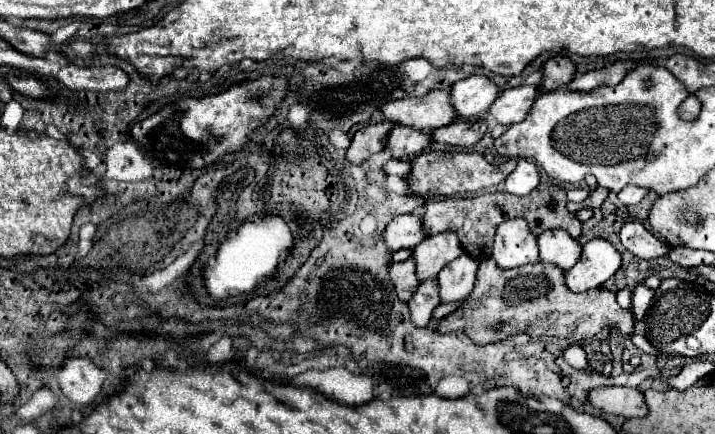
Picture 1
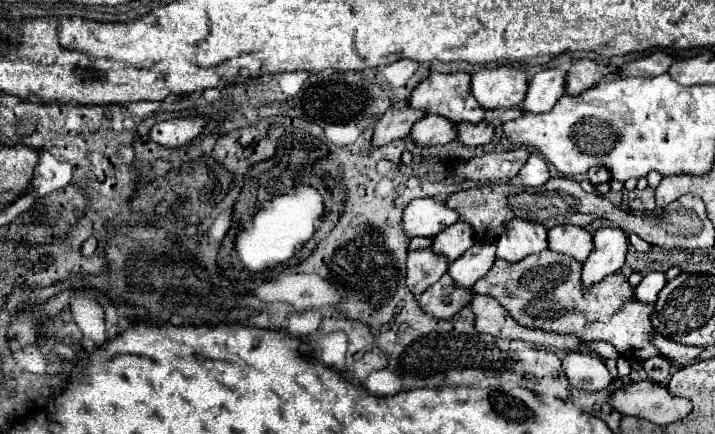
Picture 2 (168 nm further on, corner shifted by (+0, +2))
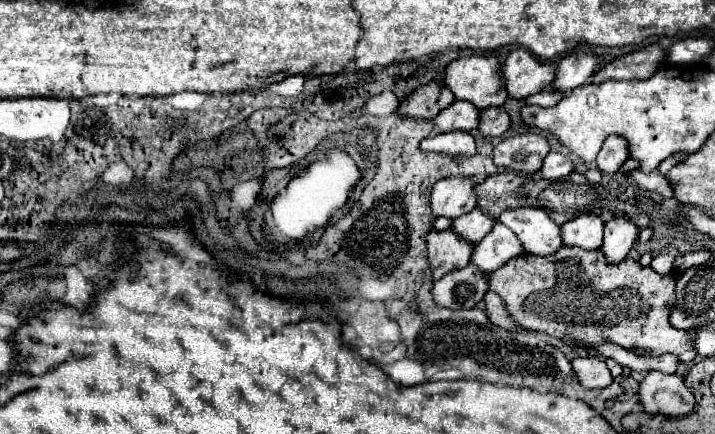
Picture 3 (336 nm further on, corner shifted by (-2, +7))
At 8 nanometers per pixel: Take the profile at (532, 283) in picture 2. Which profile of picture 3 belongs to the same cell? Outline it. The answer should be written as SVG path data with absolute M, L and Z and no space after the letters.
M561 246L559 252L551 256L517 256L499 270L489 272L487 282L507 302L509 314L521 328L547 332L555 338L567 334L581 344L601 344L603 340L611 340L627 350L655 356L671 352L681 362L691 362L695 358L695 348L691 344L695 330L677 330L669 324L669 312L675 304L675 274L659 276L651 268L641 268L637 260L625 258L619 264L609 266L601 250Z

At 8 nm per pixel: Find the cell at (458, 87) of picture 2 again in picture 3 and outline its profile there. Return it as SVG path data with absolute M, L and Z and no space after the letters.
M469 56L453 60L441 84L455 94L457 100L467 100L479 110L501 106L507 98L503 80L499 80L499 58Z

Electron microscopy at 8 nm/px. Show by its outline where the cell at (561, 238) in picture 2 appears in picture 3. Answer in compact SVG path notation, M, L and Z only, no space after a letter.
M583 214L561 226L561 238L567 246L579 246L583 250L599 250L603 242L603 222L599 216Z

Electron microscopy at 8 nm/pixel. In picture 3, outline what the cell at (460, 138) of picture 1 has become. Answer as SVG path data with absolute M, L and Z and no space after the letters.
M487 108L479 112L479 132L481 136L495 138L509 128L509 116L503 108Z

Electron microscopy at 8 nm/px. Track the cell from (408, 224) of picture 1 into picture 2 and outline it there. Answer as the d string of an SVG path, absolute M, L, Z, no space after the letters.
M423 197L411 201L411 205L405 207L403 215L403 231L409 233L409 237L435 237L445 227L453 225L459 219L457 211L449 209L445 205L445 199L437 197Z

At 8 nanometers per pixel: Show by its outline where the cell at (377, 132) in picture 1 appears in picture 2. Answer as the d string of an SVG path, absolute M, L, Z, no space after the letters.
M401 105L401 107L391 107L381 121L375 125L375 133L373 133L373 145L385 145L389 141L395 139L403 139L409 135L411 127L423 119L427 113L421 109L411 109L409 105Z

